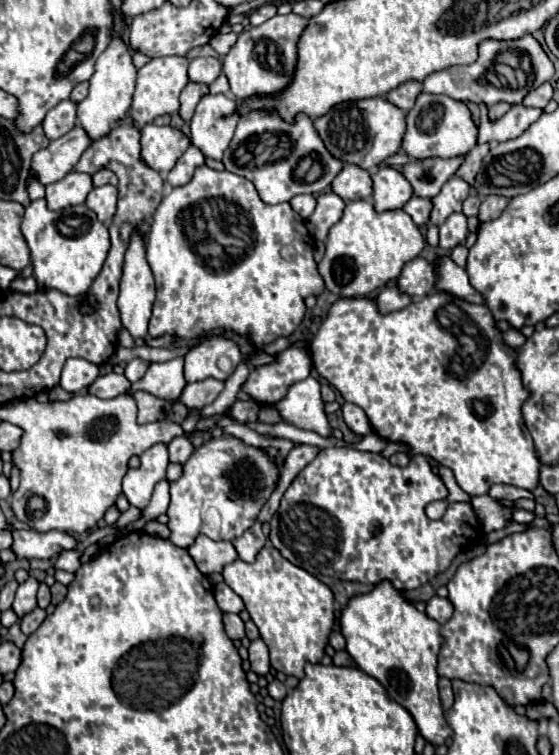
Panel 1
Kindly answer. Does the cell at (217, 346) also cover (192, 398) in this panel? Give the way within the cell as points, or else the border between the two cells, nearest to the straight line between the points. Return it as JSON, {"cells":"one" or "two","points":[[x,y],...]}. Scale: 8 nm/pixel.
{"cells":"two","points":[[187,382],[201,381],[207,379],[208,377],[213,377],[214,379],[218,379],[218,381],[225,382]]}

